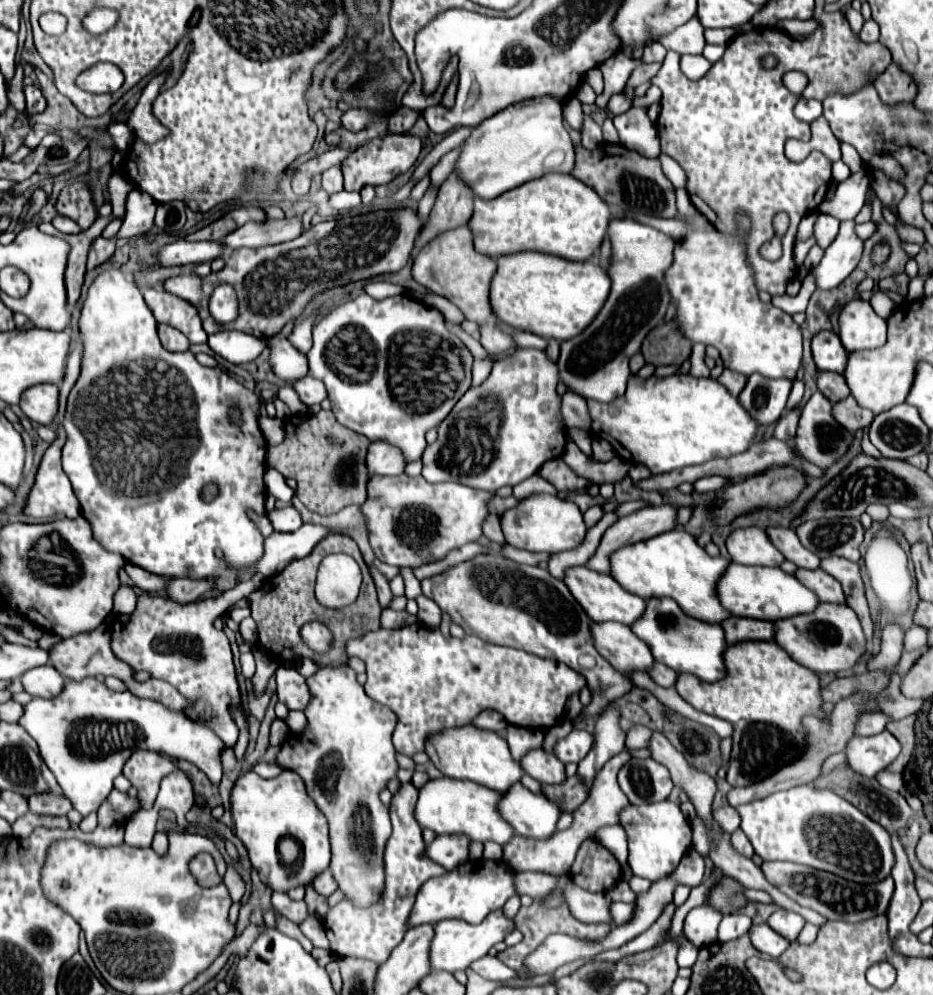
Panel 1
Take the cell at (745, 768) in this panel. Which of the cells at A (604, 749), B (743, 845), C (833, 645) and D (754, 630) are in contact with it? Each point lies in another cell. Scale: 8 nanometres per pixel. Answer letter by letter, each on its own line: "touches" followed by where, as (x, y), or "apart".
A: apart
B: apart
C: touches (794, 659)
D: touches (751, 640)

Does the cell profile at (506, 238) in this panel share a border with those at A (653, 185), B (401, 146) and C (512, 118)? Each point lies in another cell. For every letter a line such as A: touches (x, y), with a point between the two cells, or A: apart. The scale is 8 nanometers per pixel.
A: touches (594, 191)
B: apart
C: touches (521, 185)

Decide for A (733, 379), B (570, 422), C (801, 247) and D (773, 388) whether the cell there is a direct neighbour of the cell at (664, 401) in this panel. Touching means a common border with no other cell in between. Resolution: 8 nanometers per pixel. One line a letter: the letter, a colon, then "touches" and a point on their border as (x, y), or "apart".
A: touches (727, 388)
B: touches (590, 415)
C: apart
D: touches (748, 411)

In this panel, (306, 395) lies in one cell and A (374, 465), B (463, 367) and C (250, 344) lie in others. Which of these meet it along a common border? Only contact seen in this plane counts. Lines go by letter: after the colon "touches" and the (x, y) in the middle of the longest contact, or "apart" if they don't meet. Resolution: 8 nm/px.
A: apart
B: touches (321, 382)
C: apart

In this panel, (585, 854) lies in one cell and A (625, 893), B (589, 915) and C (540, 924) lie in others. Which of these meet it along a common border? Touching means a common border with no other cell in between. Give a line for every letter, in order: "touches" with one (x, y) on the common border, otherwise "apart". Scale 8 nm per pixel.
A: touches (613, 885)
B: touches (584, 888)
C: apart

